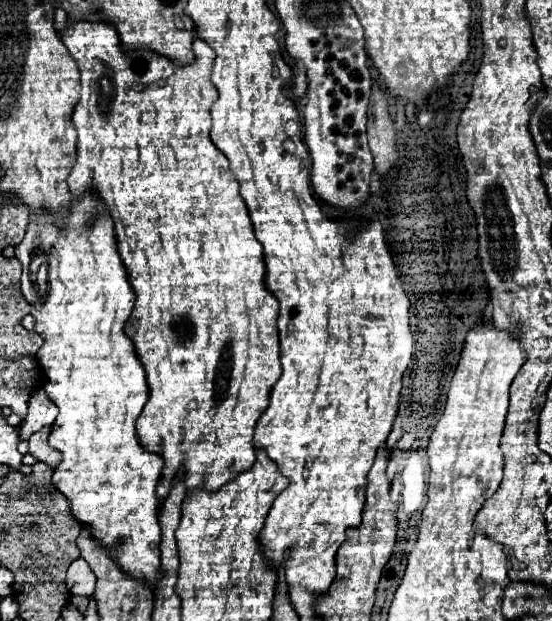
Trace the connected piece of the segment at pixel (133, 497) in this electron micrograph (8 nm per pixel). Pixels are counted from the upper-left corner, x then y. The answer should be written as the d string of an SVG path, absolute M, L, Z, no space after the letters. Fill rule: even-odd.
M88 189L68 203L64 229L60 229L54 221L56 217L50 211L30 211L26 235L22 243L16 245L16 257L24 267L20 281L22 293L32 303L36 333L44 339L44 345L36 355L38 369L42 373L44 391L60 409L48 437L50 447L62 453L62 463L54 471L52 483L68 497L74 519L90 525L94 529L94 537L104 547L112 547L116 563L130 575L134 573L134 577L142 577L154 587L160 563L160 525L156 519L160 499L156 489L162 479L164 459L142 447L134 427L150 397L144 365L138 359L134 341L124 331L136 295L118 255L114 223L110 215L106 215L104 201L98 199L94 191ZM40 281L46 283L44 293L40 291Z

